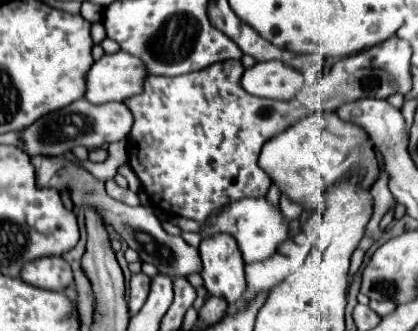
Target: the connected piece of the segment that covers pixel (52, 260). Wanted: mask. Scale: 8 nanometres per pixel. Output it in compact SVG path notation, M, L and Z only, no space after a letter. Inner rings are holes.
M60 255L38 257L36 261L28 261L28 265L22 267L20 277L34 287L50 291L62 291L74 281L70 265Z

